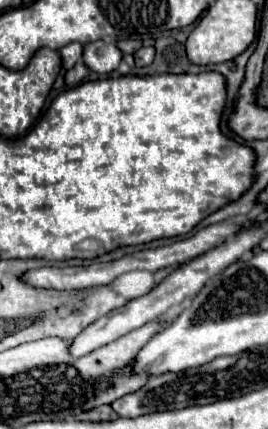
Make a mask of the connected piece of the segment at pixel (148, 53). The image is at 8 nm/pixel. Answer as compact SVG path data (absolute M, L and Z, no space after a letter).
M149 46L149 48L141 48L141 50L137 50L135 54L135 66L149 66L151 62L153 62L153 56L155 56L155 50Z

